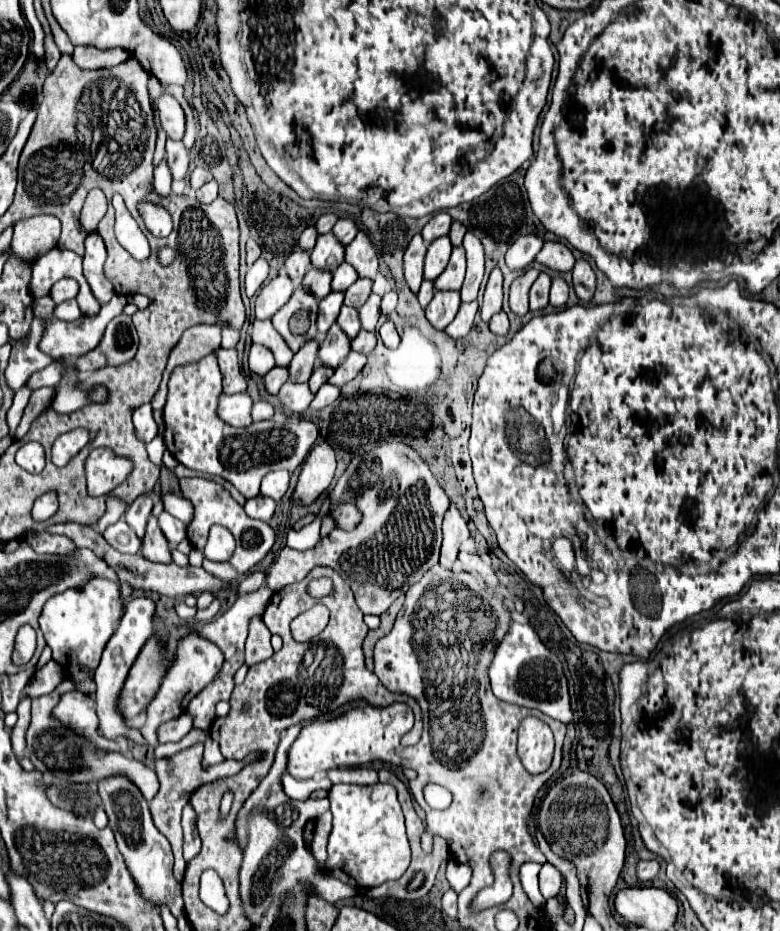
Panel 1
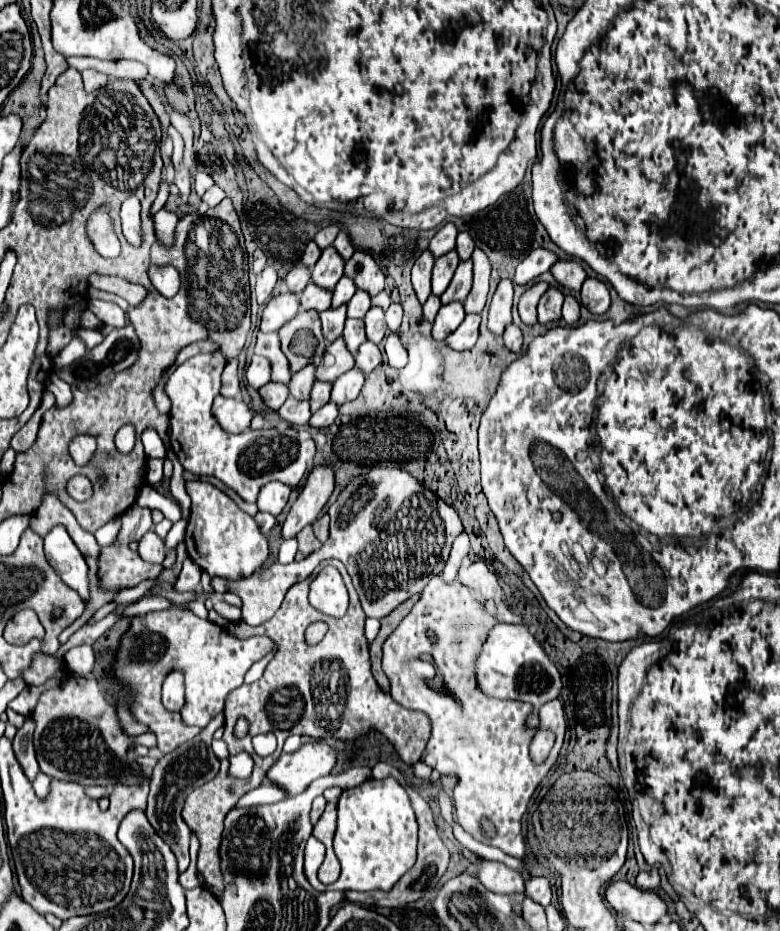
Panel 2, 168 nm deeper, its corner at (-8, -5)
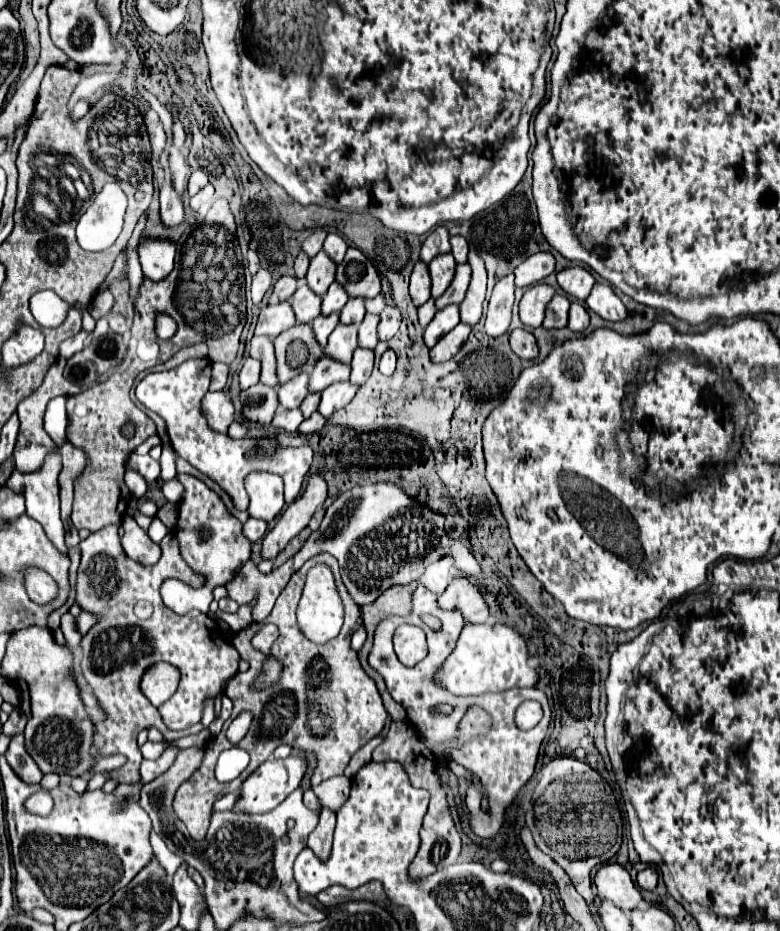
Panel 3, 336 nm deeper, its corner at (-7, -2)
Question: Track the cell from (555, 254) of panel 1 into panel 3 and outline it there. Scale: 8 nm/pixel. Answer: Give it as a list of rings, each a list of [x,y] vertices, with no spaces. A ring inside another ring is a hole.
[[[567,267],[557,273],[557,283],[567,295],[585,301],[589,297],[589,291],[595,285],[595,279],[583,267]]]

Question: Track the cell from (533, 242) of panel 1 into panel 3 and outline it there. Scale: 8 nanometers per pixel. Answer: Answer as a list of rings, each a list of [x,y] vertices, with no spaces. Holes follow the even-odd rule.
[[[535,253],[515,269],[515,285],[529,287],[545,279],[553,271],[555,271],[555,257],[551,253]]]

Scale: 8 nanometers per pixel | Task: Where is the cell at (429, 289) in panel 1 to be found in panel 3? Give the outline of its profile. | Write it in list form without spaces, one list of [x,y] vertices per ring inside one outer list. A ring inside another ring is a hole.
[[[429,299],[425,305],[419,307],[419,325],[425,329],[429,325],[429,321],[433,319],[433,315],[437,313],[437,307],[435,307],[435,301]]]

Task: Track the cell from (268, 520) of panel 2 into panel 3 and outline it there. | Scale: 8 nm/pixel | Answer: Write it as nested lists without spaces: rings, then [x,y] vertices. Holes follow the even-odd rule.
[[[249,519],[249,521],[243,525],[243,535],[245,535],[251,543],[259,541],[259,539],[265,535],[265,531],[267,531],[267,523],[261,521],[261,519]]]

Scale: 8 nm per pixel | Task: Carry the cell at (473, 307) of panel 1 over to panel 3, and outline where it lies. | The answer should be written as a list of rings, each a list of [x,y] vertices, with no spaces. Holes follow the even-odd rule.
[[[459,323],[453,331],[443,335],[437,341],[437,345],[431,349],[431,361],[433,363],[443,363],[443,361],[449,361],[451,357],[455,357],[459,353],[459,349],[463,347],[463,343],[467,341],[469,331],[471,331],[471,327]]]

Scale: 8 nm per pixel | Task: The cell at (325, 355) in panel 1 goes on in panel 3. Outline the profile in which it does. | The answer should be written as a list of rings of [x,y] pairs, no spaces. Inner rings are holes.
[[[321,357],[311,371],[309,393],[321,393],[325,387],[337,381],[349,381],[349,365],[337,363],[329,357]]]

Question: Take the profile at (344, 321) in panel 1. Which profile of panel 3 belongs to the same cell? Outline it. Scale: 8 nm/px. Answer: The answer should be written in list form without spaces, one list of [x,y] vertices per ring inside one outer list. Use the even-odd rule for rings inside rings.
[[[337,325],[329,335],[323,355],[341,363],[349,363],[353,351],[357,349],[357,327],[355,325]]]

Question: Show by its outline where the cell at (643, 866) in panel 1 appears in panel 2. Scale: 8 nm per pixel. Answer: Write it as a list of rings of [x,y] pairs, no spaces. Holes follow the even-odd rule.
[[[642,870],[638,876],[636,876],[636,886],[638,888],[644,888],[644,890],[654,890],[658,888],[660,884],[660,874],[658,870]]]

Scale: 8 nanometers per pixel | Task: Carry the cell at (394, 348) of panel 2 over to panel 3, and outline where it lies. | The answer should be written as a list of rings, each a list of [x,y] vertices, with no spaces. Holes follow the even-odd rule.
[[[389,349],[389,351],[385,351],[379,363],[379,371],[387,377],[392,376],[396,368],[396,362],[396,353],[393,353],[391,349]]]

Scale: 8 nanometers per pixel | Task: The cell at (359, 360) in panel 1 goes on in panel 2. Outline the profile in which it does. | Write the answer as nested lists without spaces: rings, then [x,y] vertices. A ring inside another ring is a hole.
[[[356,366],[352,370],[348,370],[346,374],[342,374],[336,382],[334,382],[334,388],[332,388],[332,396],[330,400],[338,406],[342,406],[344,402],[348,400],[354,400],[360,390],[362,390],[362,384],[364,384],[364,374],[362,370],[356,370]]]

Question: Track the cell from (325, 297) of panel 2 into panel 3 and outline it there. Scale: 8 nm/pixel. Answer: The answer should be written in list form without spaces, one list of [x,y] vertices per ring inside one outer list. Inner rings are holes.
[[[299,283],[297,291],[291,295],[291,307],[299,323],[311,323],[321,315],[321,297],[315,295],[305,283]]]

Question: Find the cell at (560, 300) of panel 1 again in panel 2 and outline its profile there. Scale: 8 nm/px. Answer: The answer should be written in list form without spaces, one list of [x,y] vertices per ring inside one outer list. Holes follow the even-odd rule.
[[[566,296],[564,298],[564,306],[562,306],[562,318],[566,324],[576,324],[580,318],[580,304],[574,296]]]

